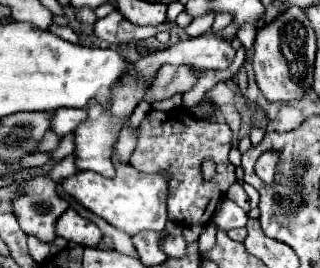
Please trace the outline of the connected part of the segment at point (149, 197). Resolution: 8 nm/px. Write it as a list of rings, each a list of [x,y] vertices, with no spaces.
[[[112,150],[112,164],[116,168],[114,178],[104,178],[92,170],[80,170],[72,178],[64,178],[60,188],[66,196],[74,198],[80,206],[90,210],[92,214],[104,218],[108,224],[116,226],[126,234],[136,234],[140,230],[156,230],[160,232],[168,221],[167,198],[168,184],[158,174],[138,172],[132,164],[124,164]]]

